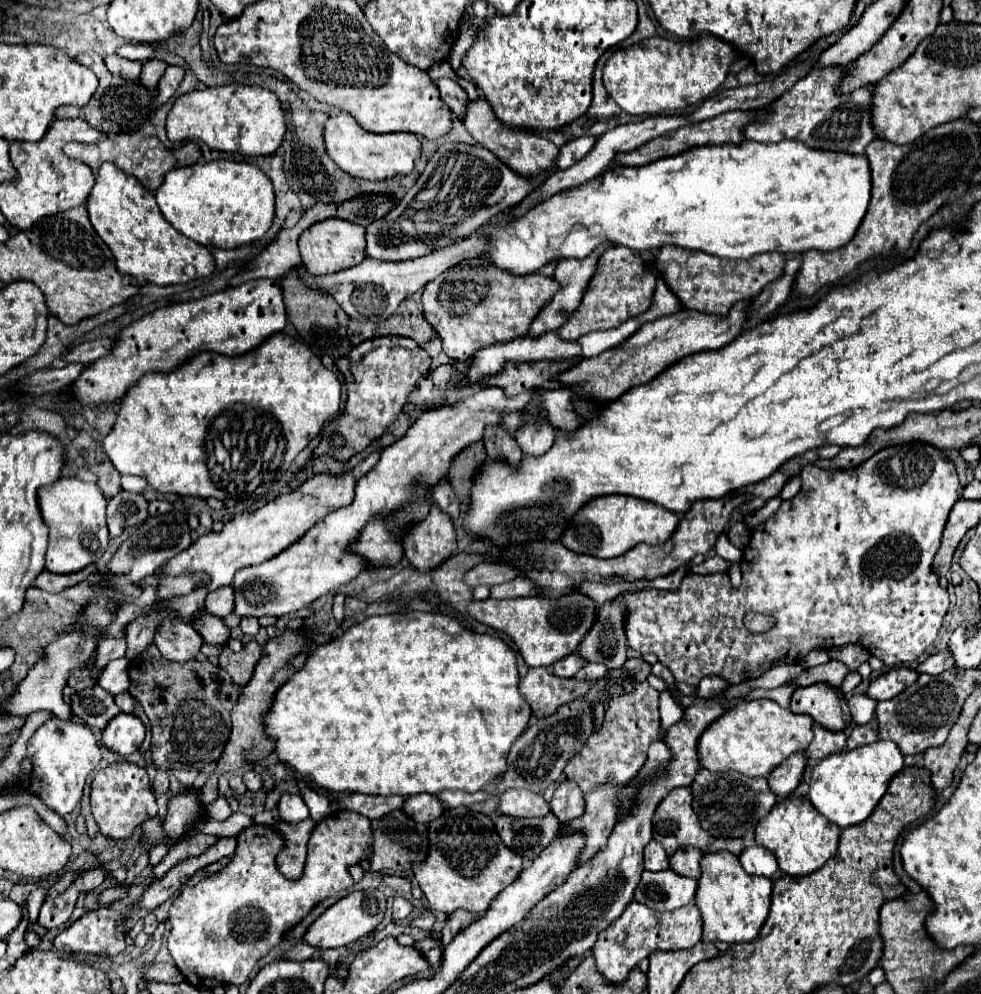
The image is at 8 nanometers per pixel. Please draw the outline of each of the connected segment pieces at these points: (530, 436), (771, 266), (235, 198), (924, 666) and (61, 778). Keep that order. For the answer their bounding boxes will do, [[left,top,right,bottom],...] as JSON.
[[516,423,556,457],[654,247,786,315],[156,159,274,249],[916,649,956,675],[16,721,100,817]]

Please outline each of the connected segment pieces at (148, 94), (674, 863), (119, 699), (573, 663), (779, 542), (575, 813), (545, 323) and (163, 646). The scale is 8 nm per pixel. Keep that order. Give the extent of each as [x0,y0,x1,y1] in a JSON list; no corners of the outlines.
[[56,51,158,135],[670,847,702,877],[114,691,136,715],[552,653,584,677],[622,443,962,687],[550,781,584,821],[528,247,608,339],[154,621,204,661]]

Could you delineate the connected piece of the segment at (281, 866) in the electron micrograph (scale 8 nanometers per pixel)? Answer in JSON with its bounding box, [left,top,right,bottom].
[276,819,314,879]

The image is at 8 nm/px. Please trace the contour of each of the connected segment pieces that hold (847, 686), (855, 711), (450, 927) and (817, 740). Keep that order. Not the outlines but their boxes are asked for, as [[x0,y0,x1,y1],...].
[[840,671,862,693],[848,695,876,725],[442,911,474,945],[806,723,846,761]]

